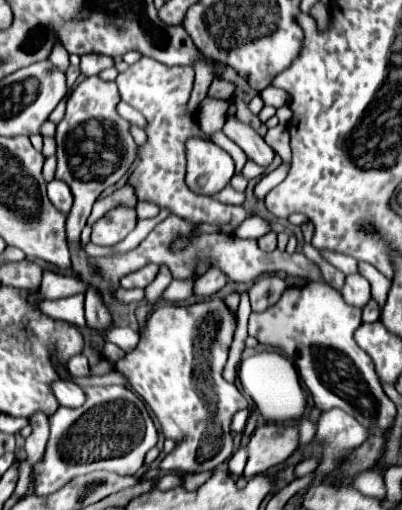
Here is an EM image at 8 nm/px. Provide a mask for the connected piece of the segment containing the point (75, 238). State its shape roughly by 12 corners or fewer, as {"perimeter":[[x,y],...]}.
{"perimeter":[[85,77],[57,125],[81,243],[99,193],[137,159],[115,81]]}

